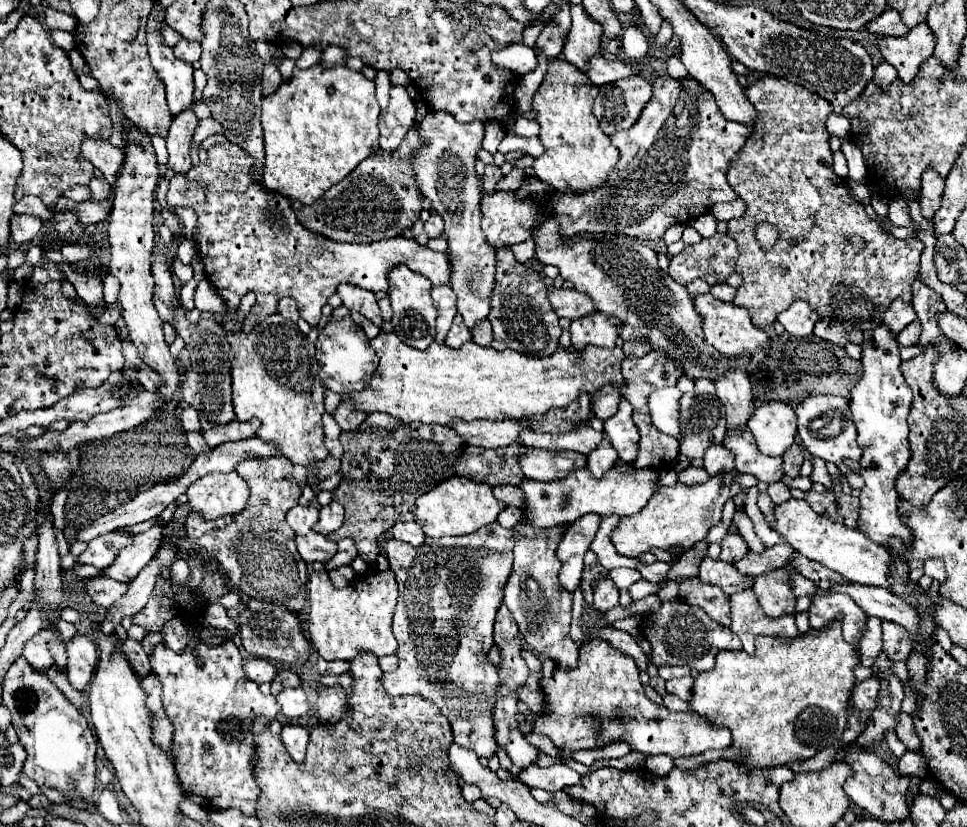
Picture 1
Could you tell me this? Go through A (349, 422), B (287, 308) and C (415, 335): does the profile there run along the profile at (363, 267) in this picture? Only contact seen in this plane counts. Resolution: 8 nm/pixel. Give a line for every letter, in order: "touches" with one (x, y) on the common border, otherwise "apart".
A: apart
B: touches (293, 300)
C: touches (408, 269)

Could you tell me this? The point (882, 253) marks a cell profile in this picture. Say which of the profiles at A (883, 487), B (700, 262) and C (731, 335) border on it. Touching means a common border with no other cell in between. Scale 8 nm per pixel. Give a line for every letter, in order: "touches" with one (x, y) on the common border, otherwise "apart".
A: touches (873, 328)
B: touches (737, 249)
C: touches (749, 315)

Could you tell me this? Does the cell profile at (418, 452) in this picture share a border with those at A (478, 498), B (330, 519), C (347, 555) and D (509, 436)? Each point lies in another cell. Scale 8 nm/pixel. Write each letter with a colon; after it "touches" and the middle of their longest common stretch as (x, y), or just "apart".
A: touches (426, 492)
B: touches (343, 512)
C: touches (354, 543)
D: touches (458, 434)

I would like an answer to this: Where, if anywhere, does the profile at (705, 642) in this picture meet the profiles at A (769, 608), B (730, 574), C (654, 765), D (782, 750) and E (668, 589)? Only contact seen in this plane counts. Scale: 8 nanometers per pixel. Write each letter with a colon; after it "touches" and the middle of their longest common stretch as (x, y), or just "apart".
A: apart
B: apart
C: apart
D: touches (716, 656)
E: touches (671, 600)

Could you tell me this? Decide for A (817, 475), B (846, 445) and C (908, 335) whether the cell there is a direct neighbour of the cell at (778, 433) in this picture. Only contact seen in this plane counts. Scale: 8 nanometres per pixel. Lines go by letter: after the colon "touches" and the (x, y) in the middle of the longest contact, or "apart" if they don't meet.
A: apart
B: touches (796, 420)
C: apart

